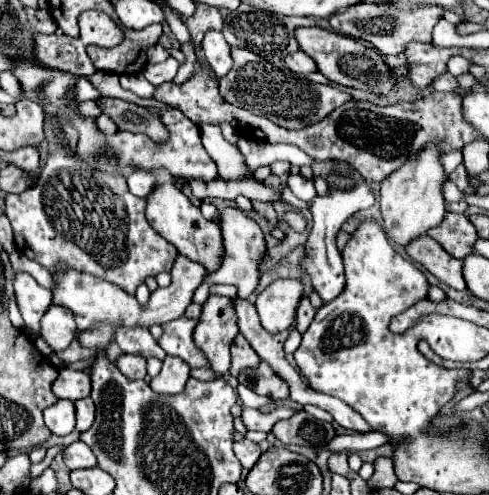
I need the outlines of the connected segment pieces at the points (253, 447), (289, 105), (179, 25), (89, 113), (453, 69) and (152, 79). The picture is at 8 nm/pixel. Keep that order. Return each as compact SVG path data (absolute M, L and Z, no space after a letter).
M241 439L241 441L235 443L235 455L237 455L237 459L241 461L241 465L245 469L251 469L257 463L261 453L263 453L261 447L257 443L249 441L249 439Z
M233 49L231 57L233 69L219 83L223 99L229 101L231 105L249 109L253 115L263 115L285 129L297 131L315 125L323 121L335 107L341 107L343 103L353 99L349 93L343 93L331 85L307 81L305 77L287 69L283 61L273 63L247 49Z
M163 7L163 12L165 13L167 24L178 42L186 43L187 41L190 41L190 33L185 24L178 17L173 15L169 7Z
M83 101L77 105L77 113L81 117L97 117L101 113L101 109L95 105L95 101Z
M451 57L449 59L449 73L453 75L453 77L459 77L459 75L463 75L463 73L469 73L469 67L471 67L471 61L467 61L465 57Z
M169 57L169 59L163 61L163 63L145 67L145 69L143 69L143 75L145 75L145 79L147 79L149 83L153 83L155 87L159 87L159 85L165 83L165 81L173 81L173 77L175 77L175 73L177 73L177 67L179 67L179 61L173 59L173 57Z

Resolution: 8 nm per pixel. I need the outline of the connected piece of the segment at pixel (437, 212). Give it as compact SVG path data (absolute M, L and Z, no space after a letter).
M429 145L427 149L415 153L401 169L391 173L381 181L379 203L385 223L385 233L401 247L407 247L413 239L425 235L429 229L437 227L445 217L445 199L441 195L441 183L447 179L439 163L439 149Z

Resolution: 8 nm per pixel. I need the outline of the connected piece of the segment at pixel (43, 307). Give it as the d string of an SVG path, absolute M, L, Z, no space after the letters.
M17 273L15 277L15 295L17 305L23 315L25 327L31 329L35 335L39 333L39 321L53 303L53 293L41 287L29 273Z

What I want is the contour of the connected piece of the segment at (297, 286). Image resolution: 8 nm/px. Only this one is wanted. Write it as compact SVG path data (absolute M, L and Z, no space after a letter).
M279 279L257 295L255 307L261 325L269 333L281 333L295 321L295 309L301 301L303 285L297 279Z

